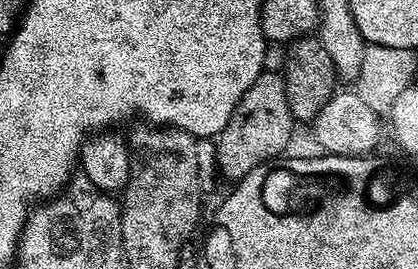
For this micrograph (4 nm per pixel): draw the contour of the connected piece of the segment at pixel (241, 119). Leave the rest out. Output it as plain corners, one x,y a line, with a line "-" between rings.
262,71
255,85
243,93
231,121
227,121
220,135
216,136
217,167
222,177
230,181
242,179
251,173
251,169
272,164
276,155
284,156
293,139
293,127
295,120
291,105
287,105
284,78
275,71

